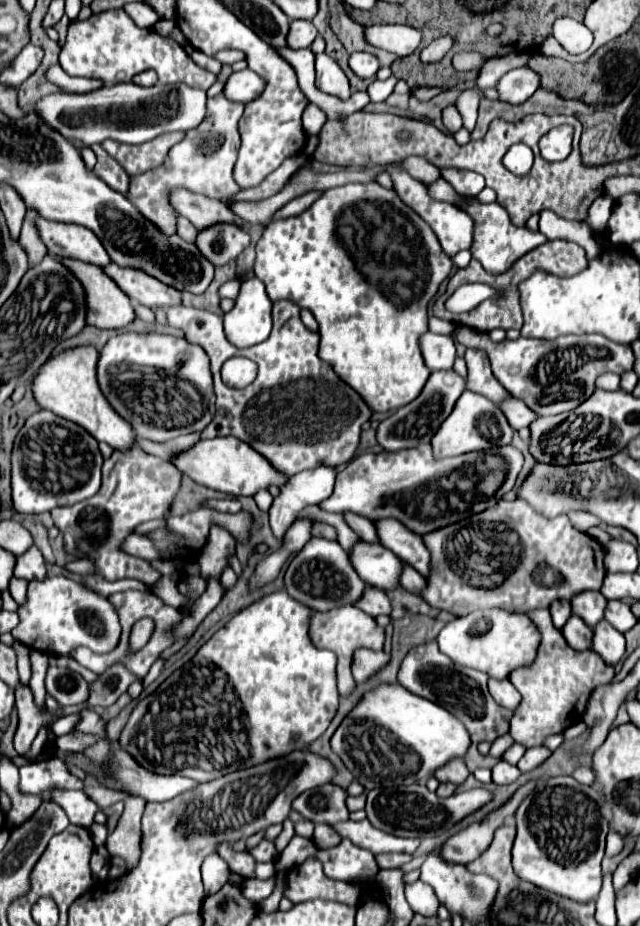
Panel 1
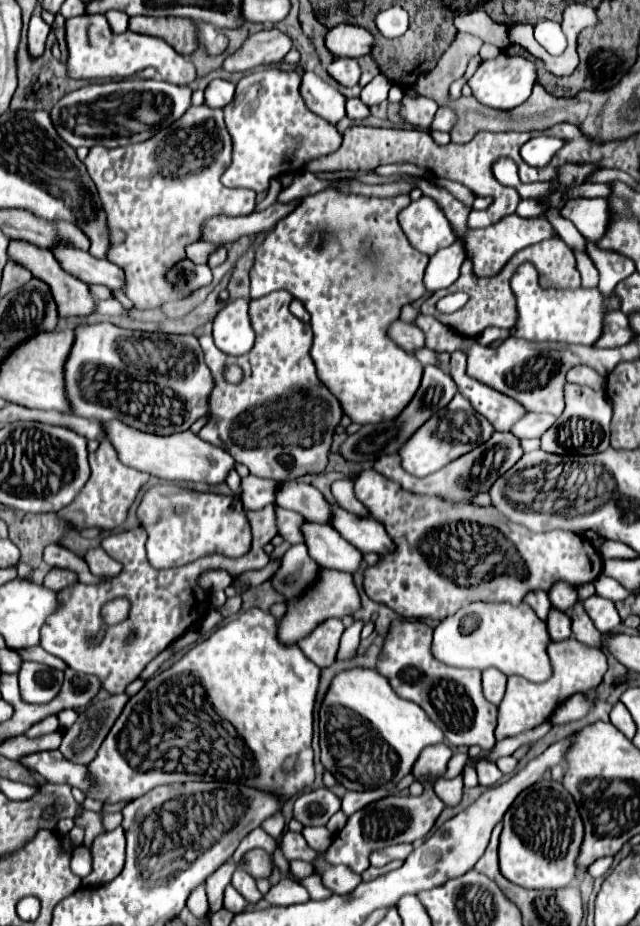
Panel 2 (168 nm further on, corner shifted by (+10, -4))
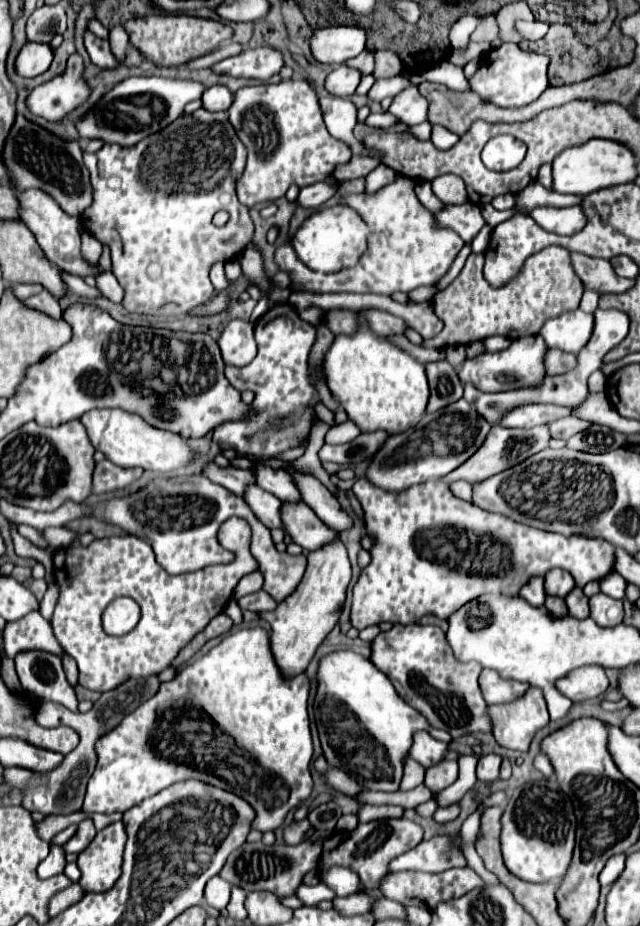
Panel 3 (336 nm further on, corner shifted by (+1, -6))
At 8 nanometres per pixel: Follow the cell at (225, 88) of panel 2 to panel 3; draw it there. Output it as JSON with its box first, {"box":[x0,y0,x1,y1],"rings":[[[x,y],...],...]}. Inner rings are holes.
{"box":[201,85,233,111],"rings":[[[213,85],[205,89],[201,99],[207,111],[227,111],[233,103],[233,93],[225,85]]]}

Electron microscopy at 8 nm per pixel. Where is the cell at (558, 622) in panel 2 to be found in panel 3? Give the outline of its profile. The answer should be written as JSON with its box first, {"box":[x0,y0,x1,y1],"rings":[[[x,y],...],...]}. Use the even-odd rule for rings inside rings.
{"box":[545,597,569,617],"rings":[[[547,597],[547,601],[545,601],[545,607],[549,609],[549,613],[553,615],[553,617],[567,617],[569,615],[569,611],[565,609],[565,599],[561,599],[561,597]]]}

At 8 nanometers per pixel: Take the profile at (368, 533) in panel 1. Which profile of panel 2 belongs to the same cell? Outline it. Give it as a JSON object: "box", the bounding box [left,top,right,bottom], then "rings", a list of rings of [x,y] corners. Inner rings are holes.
{"box":[276,481,330,523],"rings":[[[280,481],[276,487],[276,505],[300,513],[306,521],[330,523],[330,503],[308,483]]]}

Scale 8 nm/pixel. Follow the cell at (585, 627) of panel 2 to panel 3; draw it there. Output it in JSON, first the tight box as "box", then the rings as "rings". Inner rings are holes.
{"box":[565,587,589,619],"rings":[[[575,587],[567,597],[565,603],[569,607],[569,615],[577,617],[577,619],[587,619],[589,613],[589,599],[583,595],[583,591],[579,587]]]}

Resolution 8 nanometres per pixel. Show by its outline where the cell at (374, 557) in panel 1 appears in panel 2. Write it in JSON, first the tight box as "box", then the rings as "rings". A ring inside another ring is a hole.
{"box":[300,521,362,573],"rings":[[[304,521],[300,531],[304,535],[304,545],[308,547],[308,555],[318,565],[350,573],[358,569],[362,553],[354,545],[350,545],[340,533],[336,533],[330,525]]]}

